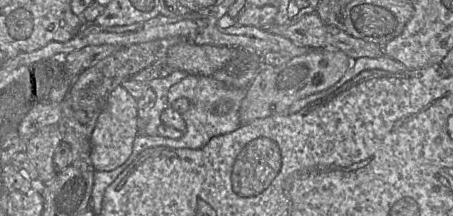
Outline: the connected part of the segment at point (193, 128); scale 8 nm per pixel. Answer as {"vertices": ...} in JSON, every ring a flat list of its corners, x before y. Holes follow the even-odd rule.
{"vertices":[[188,75,180,82,174,84,168,92,169,103,171,105,181,97,187,98,190,101,189,109,182,114,186,122,186,131,183,136,179,139,173,139,161,135,138,133,134,141,133,151,126,162,129,162,130,165,142,151,151,147,166,146,171,148,199,149,205,146,213,137,235,131,241,126,239,110,246,94,247,88,227,86,212,76],[220,100,232,102,232,108,227,114,218,115,215,113,215,105]]}

